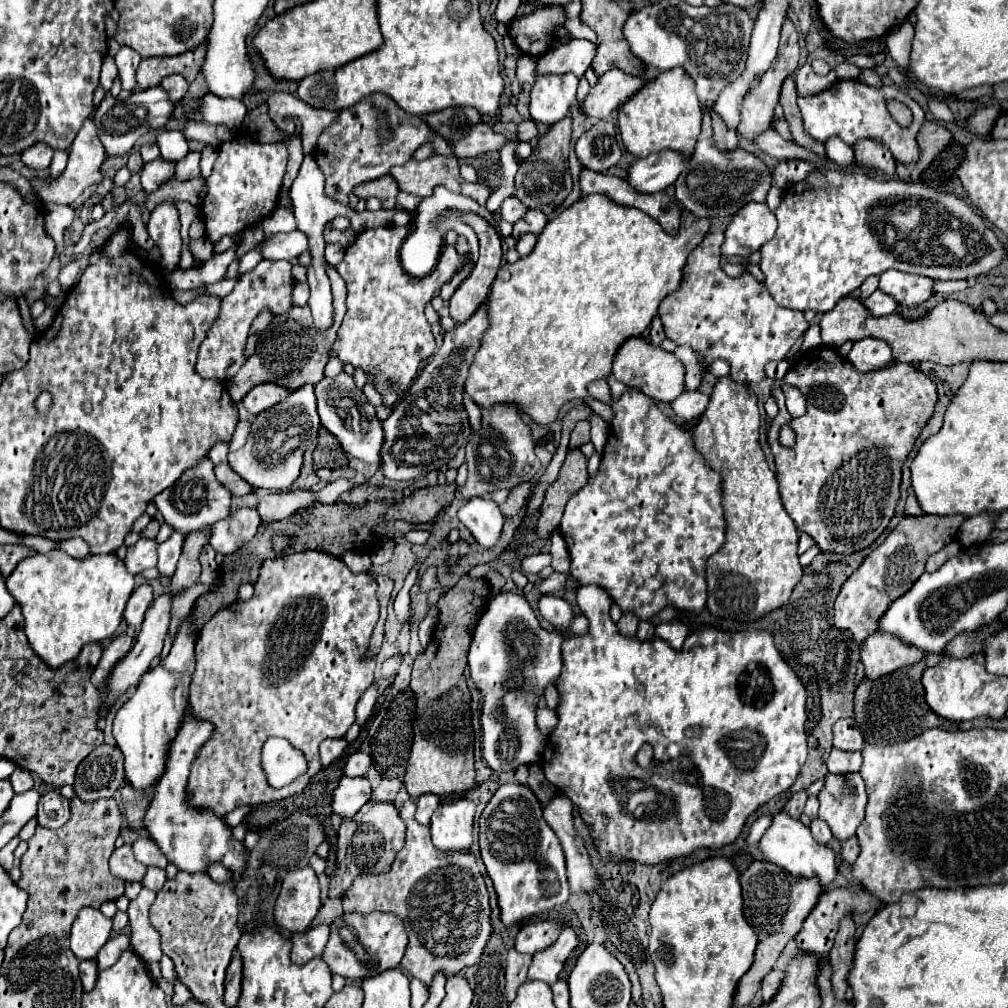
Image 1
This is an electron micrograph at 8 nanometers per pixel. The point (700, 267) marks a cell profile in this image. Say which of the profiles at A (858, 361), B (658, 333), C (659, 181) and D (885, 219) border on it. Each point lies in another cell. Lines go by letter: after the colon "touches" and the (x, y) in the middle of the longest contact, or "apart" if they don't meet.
A: apart
B: touches (662, 324)
C: apart
D: touches (778, 303)

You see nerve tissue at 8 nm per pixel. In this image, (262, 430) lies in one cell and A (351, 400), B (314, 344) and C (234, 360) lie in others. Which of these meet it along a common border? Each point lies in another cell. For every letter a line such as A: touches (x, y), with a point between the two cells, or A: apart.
A: touches (315, 405)
B: touches (303, 385)
C: apart

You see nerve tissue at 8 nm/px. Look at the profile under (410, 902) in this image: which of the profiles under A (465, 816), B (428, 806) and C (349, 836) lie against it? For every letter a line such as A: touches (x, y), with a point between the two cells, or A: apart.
A: touches (442, 849)
B: touches (414, 816)
C: touches (391, 863)

